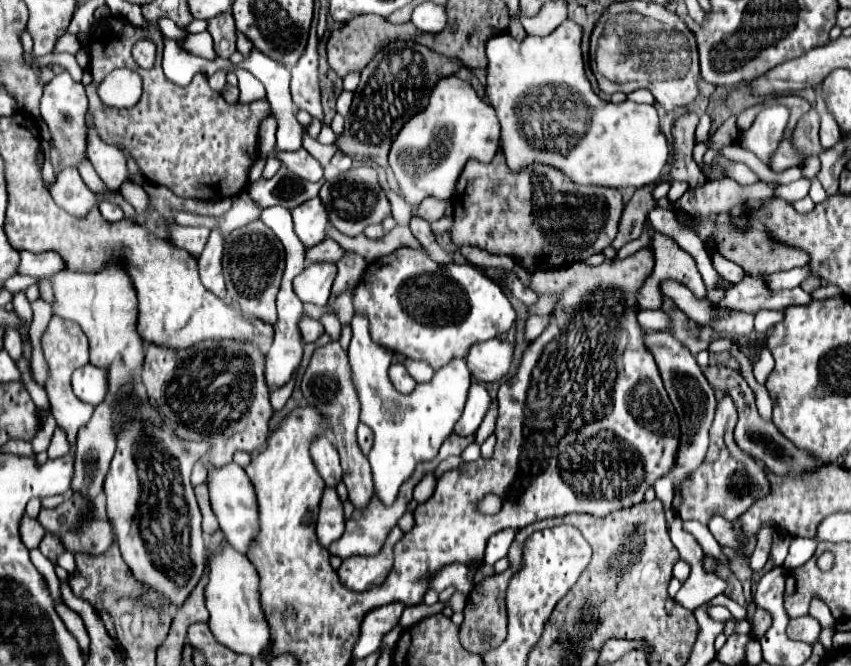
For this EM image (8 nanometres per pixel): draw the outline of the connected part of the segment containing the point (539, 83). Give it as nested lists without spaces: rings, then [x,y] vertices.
[[[567,19],[563,21],[553,33],[545,35],[545,37],[531,37],[527,35],[523,41],[513,39],[509,33],[505,35],[497,35],[489,41],[487,45],[487,59],[489,59],[489,67],[487,67],[487,89],[485,89],[485,97],[489,101],[489,105],[497,111],[499,123],[501,123],[501,151],[507,159],[507,165],[513,173],[519,173],[523,167],[529,165],[549,165],[549,167],[557,167],[561,173],[565,173],[573,183],[579,185],[601,185],[601,187],[643,187],[649,183],[657,183],[659,175],[663,171],[663,167],[669,161],[669,147],[667,147],[667,139],[659,129],[659,121],[655,117],[655,105],[639,105],[633,101],[621,101],[621,103],[607,103],[603,101],[599,95],[593,93],[591,83],[585,75],[583,69],[583,53],[581,53],[581,37],[583,37],[583,29],[579,23]]]

